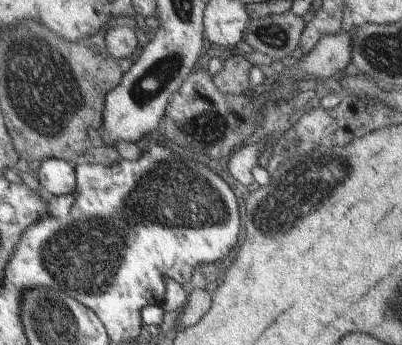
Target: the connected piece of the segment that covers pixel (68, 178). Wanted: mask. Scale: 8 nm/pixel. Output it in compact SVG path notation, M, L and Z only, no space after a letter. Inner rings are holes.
M49 158L41 165L39 180L43 187L56 196L71 195L78 188L77 164L66 159Z

